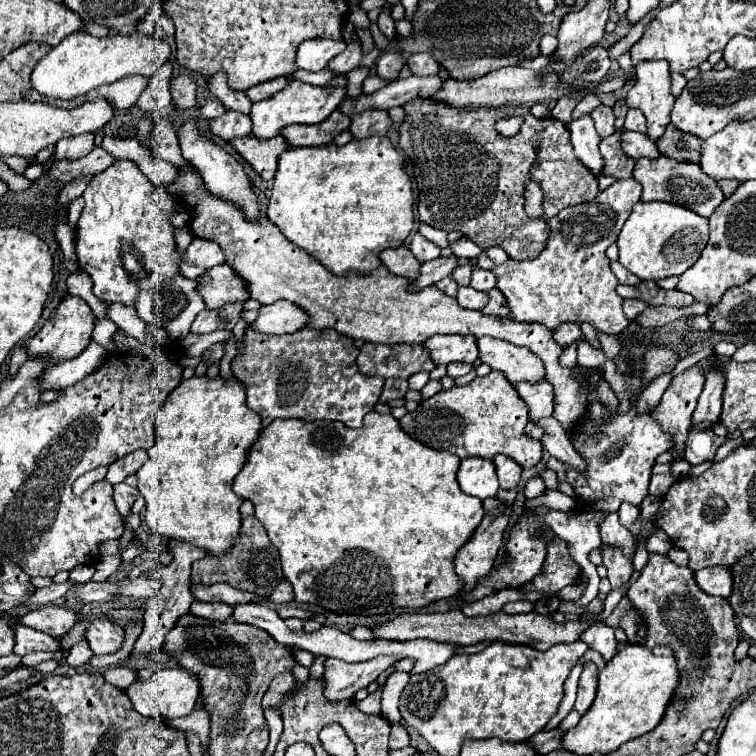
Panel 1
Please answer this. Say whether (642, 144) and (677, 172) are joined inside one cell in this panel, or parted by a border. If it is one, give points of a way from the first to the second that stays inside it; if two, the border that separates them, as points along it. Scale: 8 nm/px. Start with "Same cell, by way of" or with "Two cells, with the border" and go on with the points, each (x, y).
Two cells, with the border (635, 160), (640, 160), (644, 157), (655, 159), (658, 158), (661, 154)

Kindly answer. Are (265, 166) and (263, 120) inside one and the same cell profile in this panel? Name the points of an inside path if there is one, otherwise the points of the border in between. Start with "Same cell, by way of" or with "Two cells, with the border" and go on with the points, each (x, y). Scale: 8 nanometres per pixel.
Two cells, with the border (252, 134), (254, 134), (254, 137), (257, 137), (260, 141), (267, 141), (268, 139), (272, 139), (272, 137), (277, 137), (281, 134)

